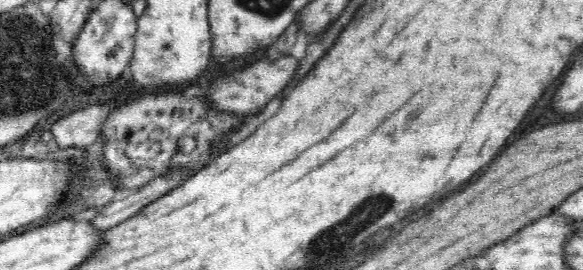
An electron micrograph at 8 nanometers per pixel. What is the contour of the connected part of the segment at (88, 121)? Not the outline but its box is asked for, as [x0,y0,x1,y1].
[50,104,112,150]

